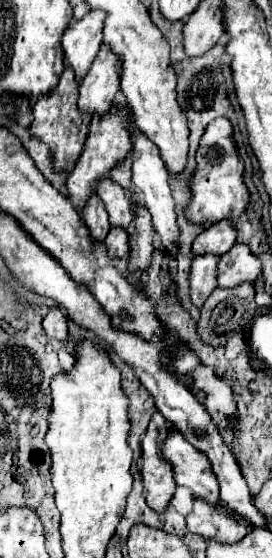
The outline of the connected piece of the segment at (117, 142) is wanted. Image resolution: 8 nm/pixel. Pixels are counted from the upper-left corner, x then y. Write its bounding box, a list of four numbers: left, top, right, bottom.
[65,108,131,210]

